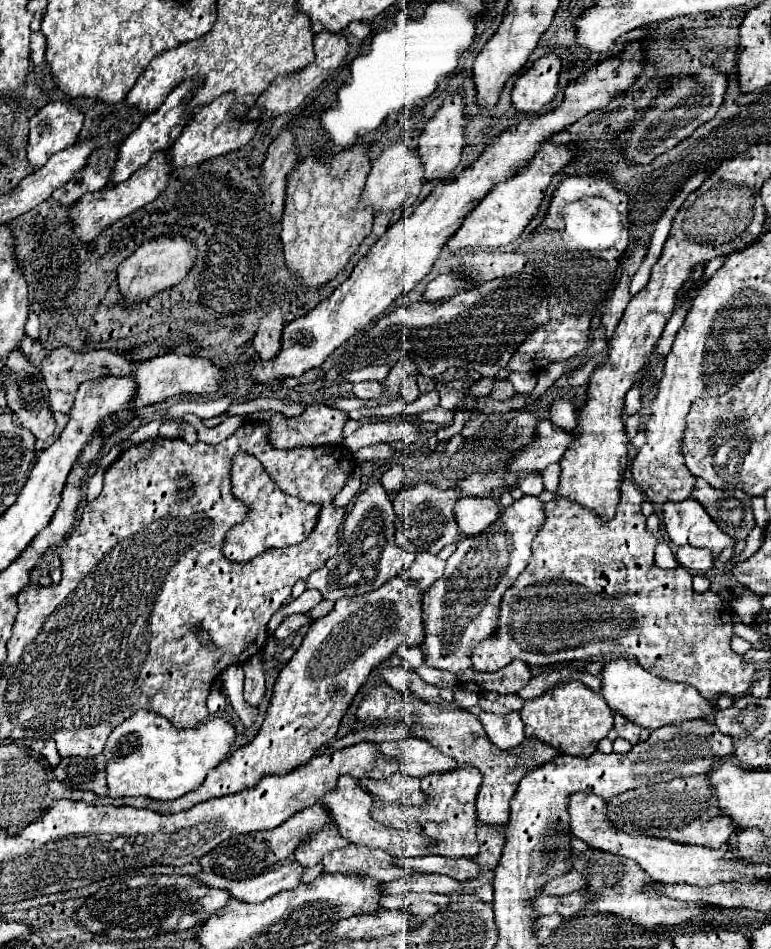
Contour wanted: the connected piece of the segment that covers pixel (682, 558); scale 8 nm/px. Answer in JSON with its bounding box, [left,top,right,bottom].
[676,546,714,572]

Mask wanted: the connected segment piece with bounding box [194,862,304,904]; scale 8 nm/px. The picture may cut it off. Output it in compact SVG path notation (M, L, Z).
M292 862L292 864L280 866L276 870L264 872L256 878L250 878L250 880L228 880L228 878L216 876L214 872L198 872L194 878L198 882L202 882L204 886L228 890L228 894L236 900L256 904L256 902L264 902L266 898L272 898L280 890L298 886L302 872L304 872L304 868L298 866L296 862Z

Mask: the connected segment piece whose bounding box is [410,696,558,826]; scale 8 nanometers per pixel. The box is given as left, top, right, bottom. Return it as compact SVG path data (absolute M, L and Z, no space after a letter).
M410 696L410 700L418 708L416 714L412 716L412 720L416 722L414 736L430 740L432 746L436 746L440 752L444 752L448 756L456 756L458 766L470 764L482 772L484 782L482 782L478 798L476 798L476 814L482 824L504 826L510 816L510 798L512 798L514 790L518 788L518 782L524 778L526 770L538 768L544 762L550 762L554 756L558 756L558 752L552 746L546 746L540 740L532 740L532 738L524 740L516 748L500 750L498 746L494 746L488 740L478 718L468 714L466 710L446 710L446 708L440 708L434 704L426 704L414 696Z

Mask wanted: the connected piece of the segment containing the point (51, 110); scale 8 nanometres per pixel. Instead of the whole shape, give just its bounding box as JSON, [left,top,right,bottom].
[28,100,84,168]

